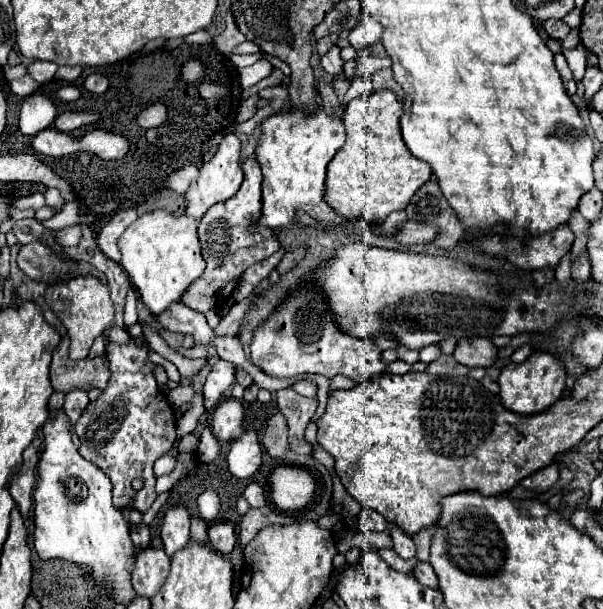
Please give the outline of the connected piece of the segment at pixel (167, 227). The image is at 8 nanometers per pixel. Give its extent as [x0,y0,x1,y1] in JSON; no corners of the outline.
[118,210,206,314]

